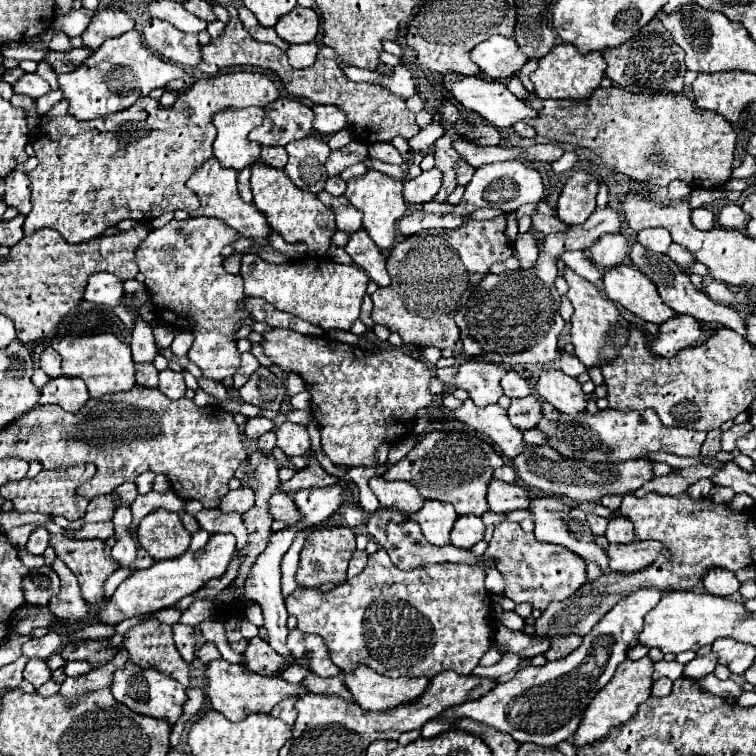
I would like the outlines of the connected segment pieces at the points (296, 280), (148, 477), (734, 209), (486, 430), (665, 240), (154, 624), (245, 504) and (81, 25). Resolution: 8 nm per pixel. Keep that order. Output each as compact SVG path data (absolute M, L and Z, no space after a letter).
M246 254L242 258L240 274L244 278L244 294L264 298L278 310L290 312L302 320L308 320L324 330L350 330L358 320L362 298L370 276L352 264L336 264L324 258L300 258L292 264L270 264L258 254Z
M144 472L134 482L136 482L140 494L148 494L152 490L152 484L154 484L154 474L152 472Z
M728 204L718 214L720 226L732 228L732 230L738 230L738 232L746 232L746 222L748 222L748 216L740 208L740 204Z
M464 400L462 406L454 410L454 418L472 426L476 432L490 436L508 458L516 458L528 448L528 444L522 440L522 432L510 424L506 410L498 404L478 408L472 400Z
M644 228L638 232L638 242L654 254L666 254L672 238L666 228Z
M150 618L134 626L122 644L130 652L130 660L140 668L156 666L160 672L176 678L184 688L190 688L190 666L182 660L172 640L172 628Z
M238 488L238 490L230 490L226 498L222 498L218 508L222 512L244 514L252 504L254 504L254 492L250 488Z
M82 7L80 10L72 10L66 16L56 16L54 26L60 26L62 32L66 32L66 34L82 34L93 15L93 12Z

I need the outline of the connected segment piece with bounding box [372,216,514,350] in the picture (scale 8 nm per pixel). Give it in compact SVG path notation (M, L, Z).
M496 216L492 220L468 220L464 226L456 230L436 230L434 236L426 236L420 240L418 236L408 236L398 242L386 262L392 284L386 288L378 288L372 294L374 302L374 322L386 326L390 332L398 332L404 342L416 344L418 348L454 348L460 340L460 330L454 322L454 314L466 304L474 286L488 274L488 268L494 262L502 262L514 254L512 242L506 238L506 218Z

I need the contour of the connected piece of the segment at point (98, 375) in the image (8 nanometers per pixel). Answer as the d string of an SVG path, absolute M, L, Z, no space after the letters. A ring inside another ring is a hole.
M114 334L96 336L68 336L52 344L52 348L62 356L62 376L82 378L88 386L90 398L102 398L104 394L126 392L136 386L136 368L130 348L120 342Z

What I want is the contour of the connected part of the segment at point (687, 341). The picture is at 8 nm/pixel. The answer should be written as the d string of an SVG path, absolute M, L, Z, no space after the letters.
M674 316L660 324L656 338L650 342L650 350L654 356L676 356L678 350L692 346L698 342L702 330L698 320L692 316Z

